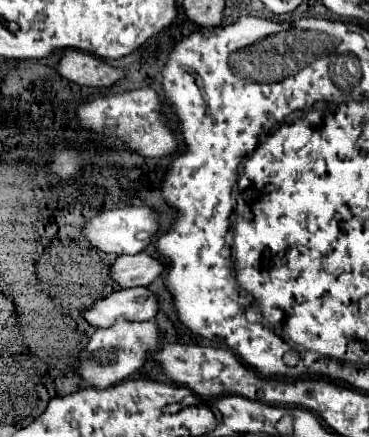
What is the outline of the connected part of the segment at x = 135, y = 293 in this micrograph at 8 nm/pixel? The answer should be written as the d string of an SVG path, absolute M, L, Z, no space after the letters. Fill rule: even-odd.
M146 287L120 289L104 299L98 299L92 309L84 311L84 319L96 327L110 327L116 319L126 321L150 321L158 311L156 297Z

